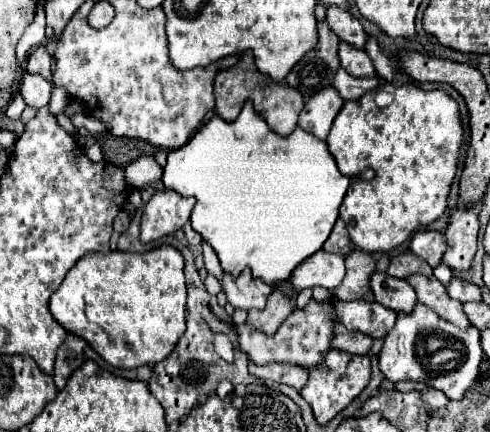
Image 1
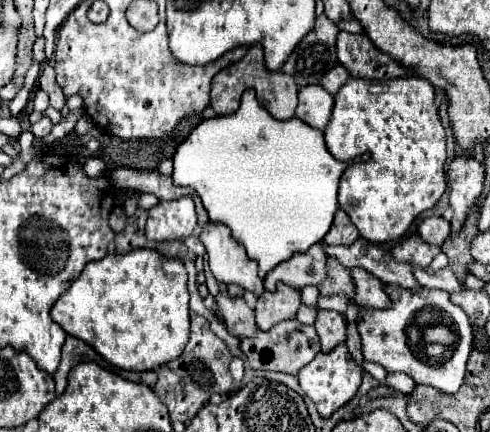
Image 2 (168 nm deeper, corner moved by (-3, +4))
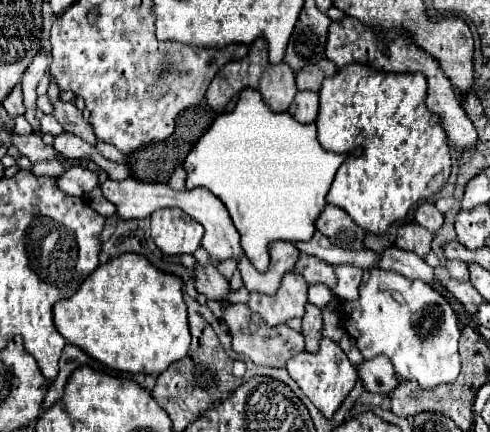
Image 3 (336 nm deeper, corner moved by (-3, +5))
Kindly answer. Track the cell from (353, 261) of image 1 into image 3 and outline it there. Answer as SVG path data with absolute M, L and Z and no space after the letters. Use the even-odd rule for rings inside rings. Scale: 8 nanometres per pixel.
M300 255L298 263L296 263L296 273L300 273L308 285L314 283L324 283L326 287L334 289L334 283L338 281L334 277L334 267L318 257L310 257L310 255Z

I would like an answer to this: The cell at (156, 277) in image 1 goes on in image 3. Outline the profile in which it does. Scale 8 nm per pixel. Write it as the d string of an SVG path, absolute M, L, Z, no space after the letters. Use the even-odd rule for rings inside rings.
M124 253L98 265L70 299L54 305L54 325L68 343L126 373L160 375L172 361L186 357L190 347L182 279L156 269L138 253Z

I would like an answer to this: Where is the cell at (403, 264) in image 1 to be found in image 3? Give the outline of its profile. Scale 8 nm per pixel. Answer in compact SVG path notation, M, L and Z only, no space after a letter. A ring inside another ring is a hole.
M406 223L398 229L396 247L404 249L404 251L412 251L418 257L426 257L430 253L432 239L434 239L434 235L430 231L426 231L424 227L418 227L416 223Z

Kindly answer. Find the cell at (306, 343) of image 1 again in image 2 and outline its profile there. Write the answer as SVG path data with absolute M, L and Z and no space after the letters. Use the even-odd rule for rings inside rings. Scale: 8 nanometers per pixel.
M218 292L216 304L220 310L220 316L232 336L244 338L256 332L256 322L254 322L254 310L248 308L242 296L230 296L228 292Z

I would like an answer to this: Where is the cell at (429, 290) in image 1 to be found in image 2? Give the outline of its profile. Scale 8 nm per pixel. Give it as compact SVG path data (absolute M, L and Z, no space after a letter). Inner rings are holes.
M358 238L358 242L354 242L352 246L328 246L322 242L322 248L328 256L342 262L342 266L364 268L384 284L398 284L402 288L420 286L410 274L410 264L396 262L390 252L384 252L382 248L366 242L364 238Z

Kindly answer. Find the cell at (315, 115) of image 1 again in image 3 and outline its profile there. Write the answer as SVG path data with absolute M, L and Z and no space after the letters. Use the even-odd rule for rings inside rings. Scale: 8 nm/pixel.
M300 91L300 93L296 93L288 113L298 123L314 123L316 115L318 115L318 93L314 93L314 91Z

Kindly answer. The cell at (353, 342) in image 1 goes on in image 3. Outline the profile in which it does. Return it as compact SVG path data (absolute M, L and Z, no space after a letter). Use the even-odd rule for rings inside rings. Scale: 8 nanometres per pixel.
M308 303L302 317L302 335L306 337L306 351L318 353L318 341L322 339L322 309Z

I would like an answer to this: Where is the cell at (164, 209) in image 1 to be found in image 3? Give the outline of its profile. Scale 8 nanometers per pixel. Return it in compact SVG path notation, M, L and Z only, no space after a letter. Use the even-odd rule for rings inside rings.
M178 207L158 209L150 215L152 241L166 255L194 253L202 239L202 225Z

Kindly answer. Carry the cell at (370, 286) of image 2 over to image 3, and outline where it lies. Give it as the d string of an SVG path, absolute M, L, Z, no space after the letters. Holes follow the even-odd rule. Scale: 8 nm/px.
M338 265L334 267L338 285L334 287L334 293L342 299L358 299L358 285L362 279L362 269L352 265Z

